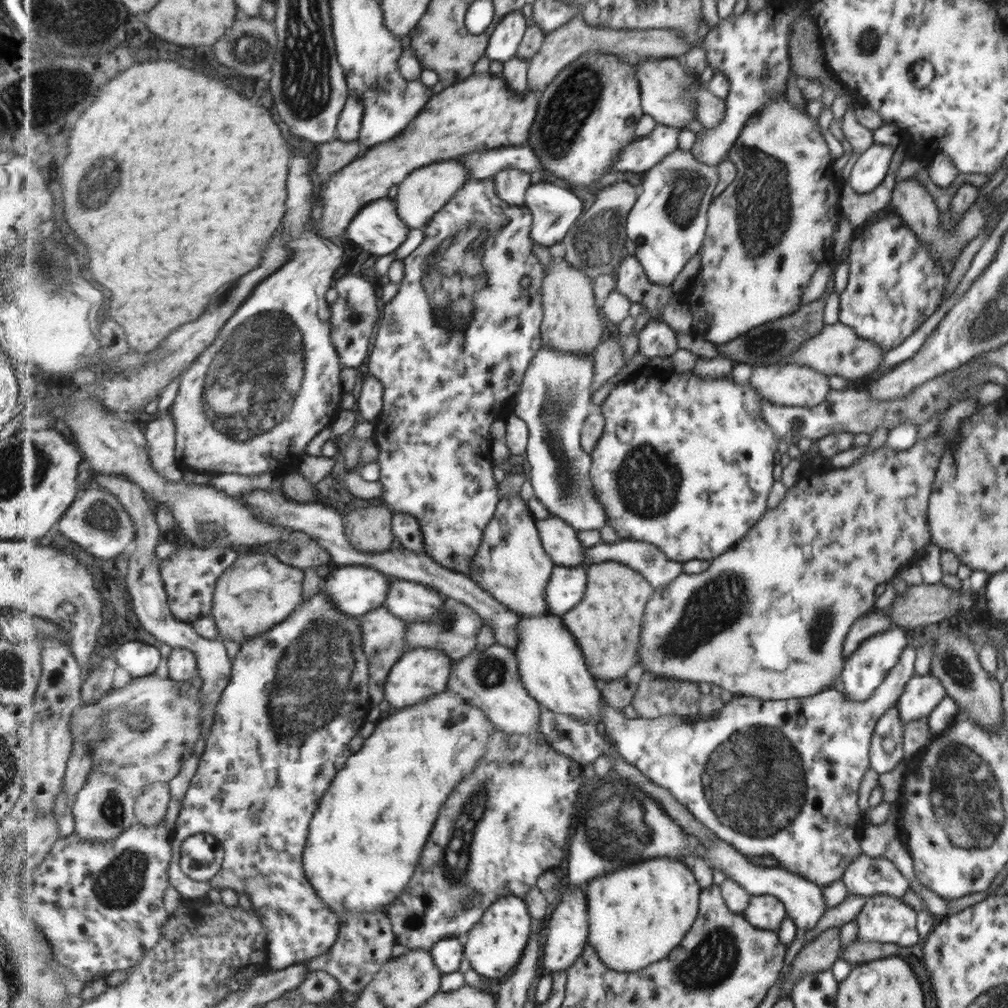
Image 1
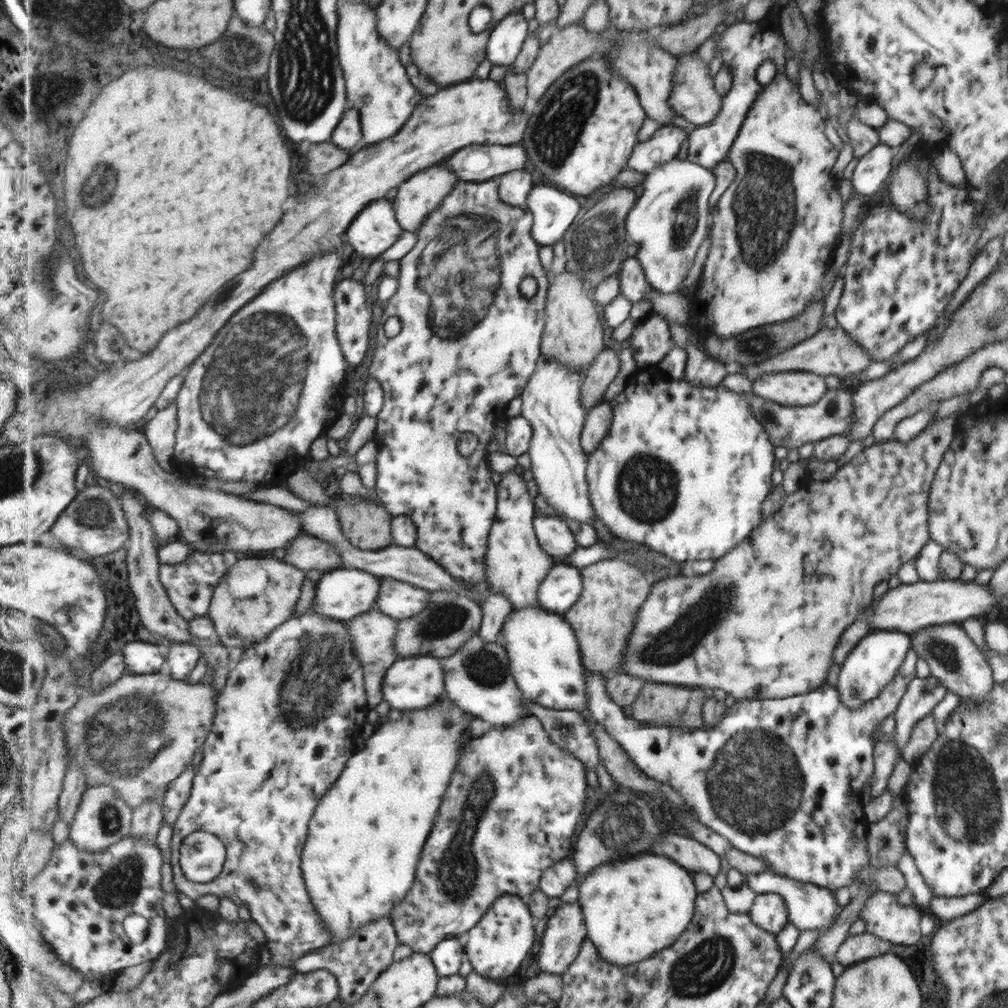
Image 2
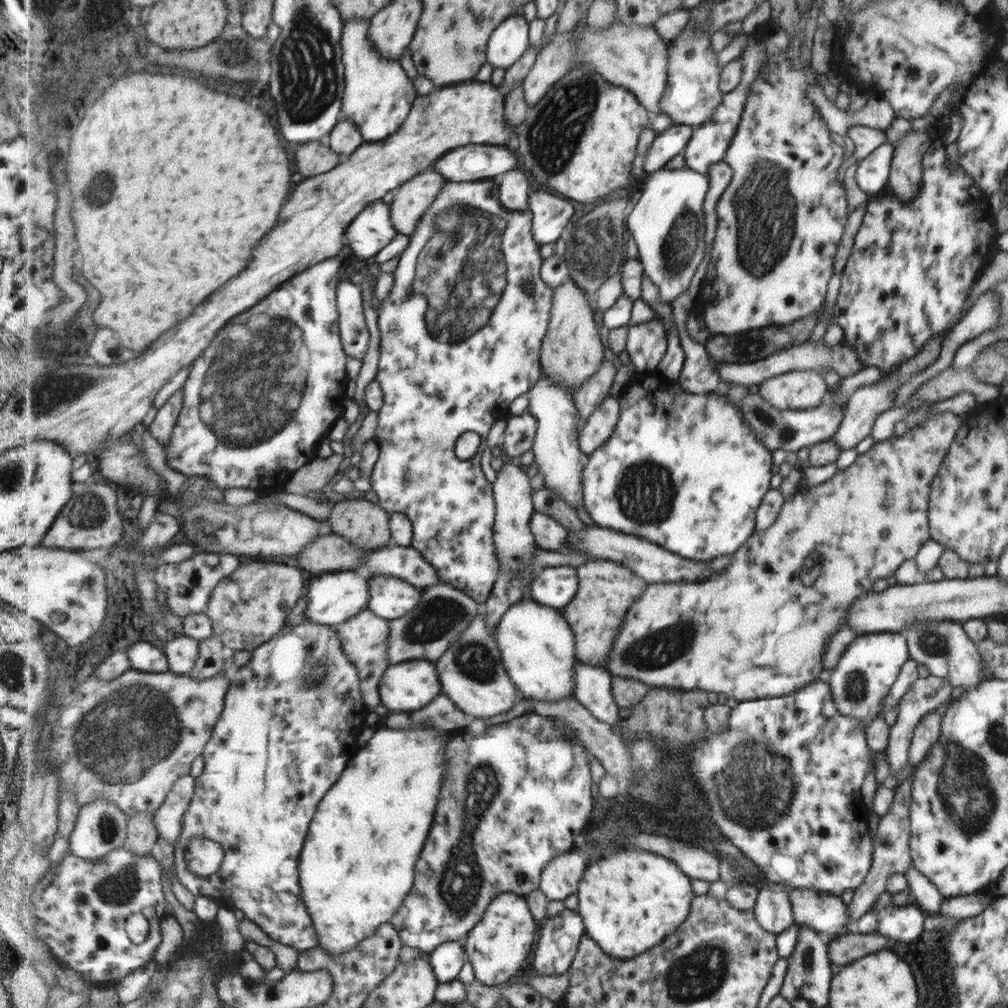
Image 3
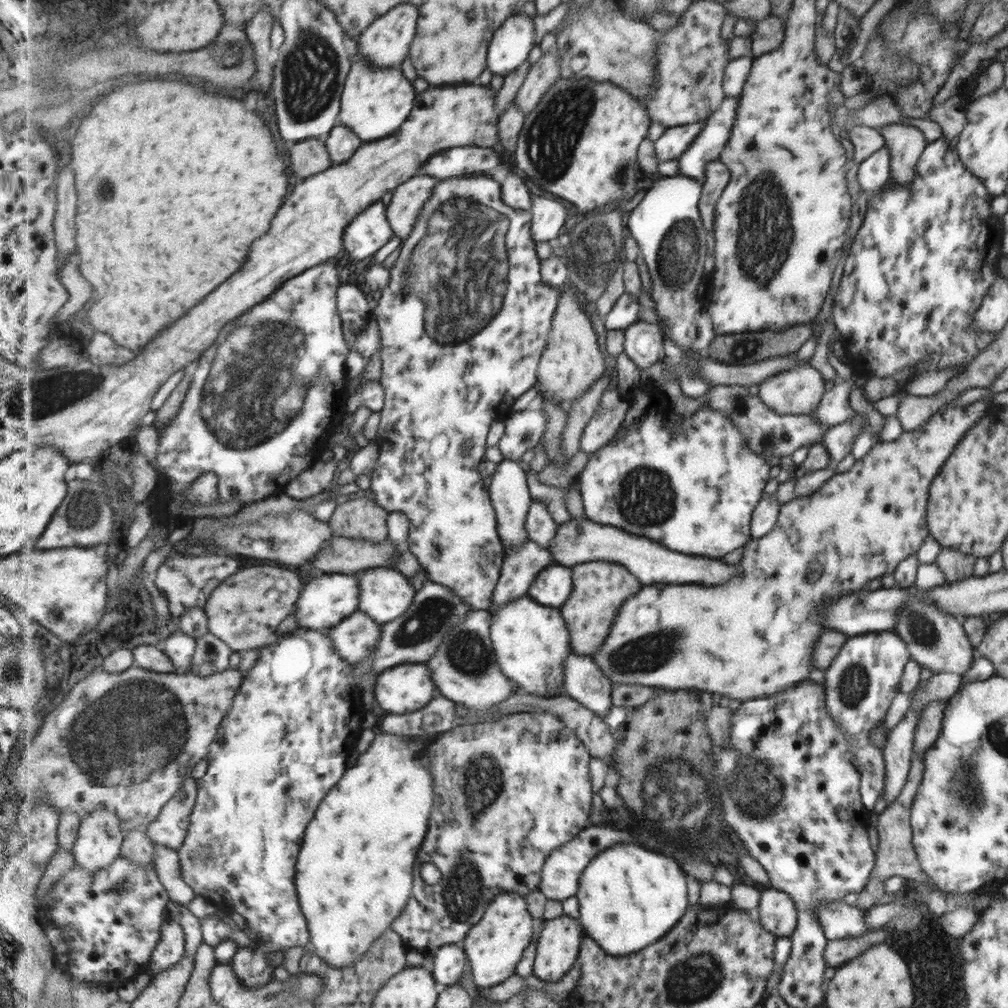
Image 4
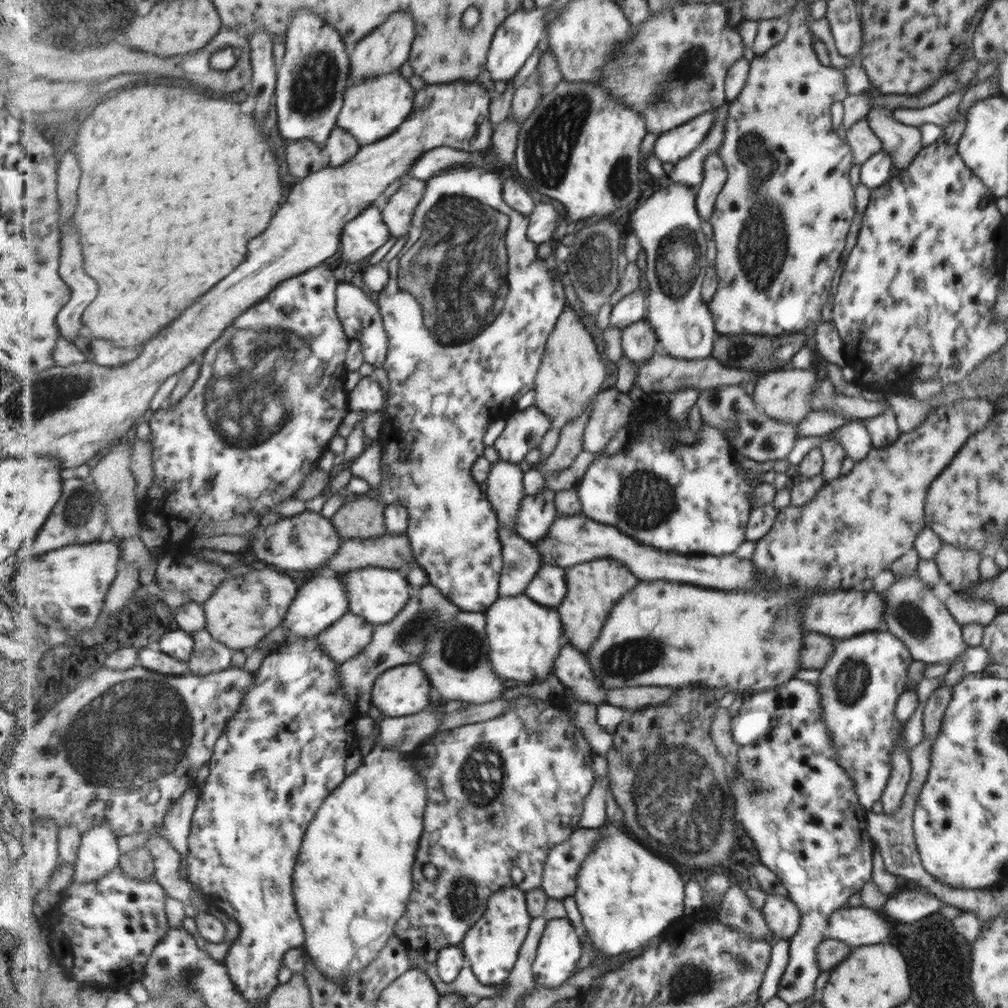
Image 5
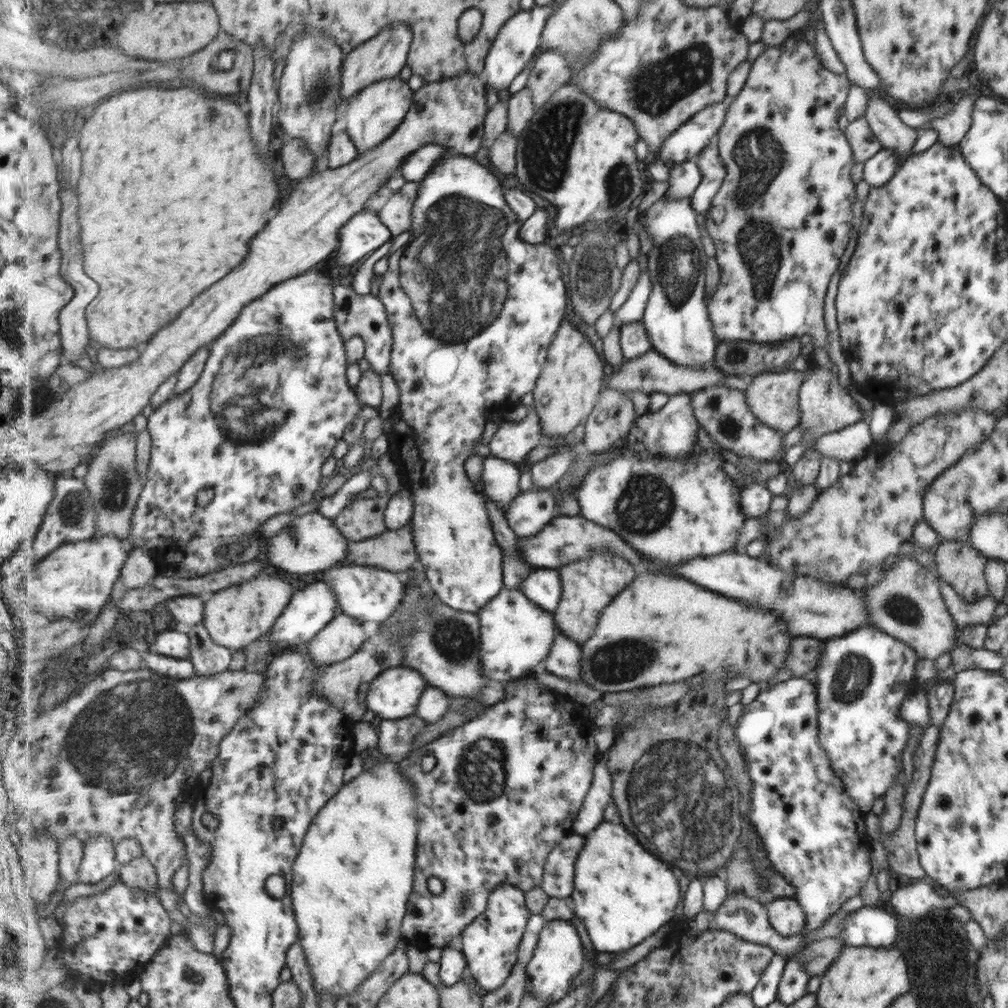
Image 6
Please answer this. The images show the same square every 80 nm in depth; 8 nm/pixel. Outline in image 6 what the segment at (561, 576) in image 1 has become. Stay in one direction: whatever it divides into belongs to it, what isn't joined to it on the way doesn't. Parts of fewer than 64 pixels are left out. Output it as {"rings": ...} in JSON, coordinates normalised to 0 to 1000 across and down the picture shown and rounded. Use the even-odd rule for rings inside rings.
{"rings":[[[532,564],[518,577],[517,585],[527,597],[549,608],[555,603],[559,589],[555,564]]]}

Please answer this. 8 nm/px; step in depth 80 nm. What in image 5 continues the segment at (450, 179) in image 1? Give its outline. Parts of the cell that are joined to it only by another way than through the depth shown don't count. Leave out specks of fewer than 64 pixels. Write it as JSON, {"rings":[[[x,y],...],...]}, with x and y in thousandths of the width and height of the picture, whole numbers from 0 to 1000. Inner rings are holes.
{"rings":[[[405,176],[388,194],[379,209],[389,234],[405,234],[411,222],[411,212],[419,200],[425,180]]]}

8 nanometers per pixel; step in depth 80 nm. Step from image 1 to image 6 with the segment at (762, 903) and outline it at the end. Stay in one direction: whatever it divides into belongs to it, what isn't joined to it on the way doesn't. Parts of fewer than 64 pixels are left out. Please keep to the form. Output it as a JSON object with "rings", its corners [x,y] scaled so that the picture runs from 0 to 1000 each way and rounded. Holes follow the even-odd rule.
{"rings":[[[769,891],[758,902],[763,918],[773,930],[793,928],[800,921],[800,907],[789,891]]]}

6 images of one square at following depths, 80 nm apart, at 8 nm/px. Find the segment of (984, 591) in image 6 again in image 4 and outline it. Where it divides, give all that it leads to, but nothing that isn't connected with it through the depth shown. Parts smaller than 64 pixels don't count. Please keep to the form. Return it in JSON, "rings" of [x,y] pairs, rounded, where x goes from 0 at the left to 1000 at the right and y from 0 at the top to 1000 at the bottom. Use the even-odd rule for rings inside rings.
{"rings":[[[935,543],[929,552],[927,560],[934,565],[937,574],[944,578],[965,572],[967,554],[947,545]]]}

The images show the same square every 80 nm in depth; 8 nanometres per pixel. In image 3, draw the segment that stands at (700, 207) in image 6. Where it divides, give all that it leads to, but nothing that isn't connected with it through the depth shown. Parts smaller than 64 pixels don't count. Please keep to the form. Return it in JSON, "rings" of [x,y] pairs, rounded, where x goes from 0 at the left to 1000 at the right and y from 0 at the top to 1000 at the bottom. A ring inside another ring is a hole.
{"rings":[[[717,159],[704,164],[700,171],[704,187],[697,202],[697,208],[700,212],[699,236],[697,236],[697,252],[703,250],[708,236],[710,226],[710,200],[715,191],[720,188],[726,176],[725,166]]]}

